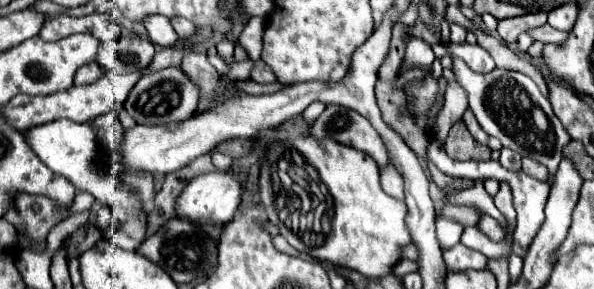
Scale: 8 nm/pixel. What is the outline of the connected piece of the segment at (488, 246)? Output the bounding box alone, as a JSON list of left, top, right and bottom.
[462,227,510,259]

